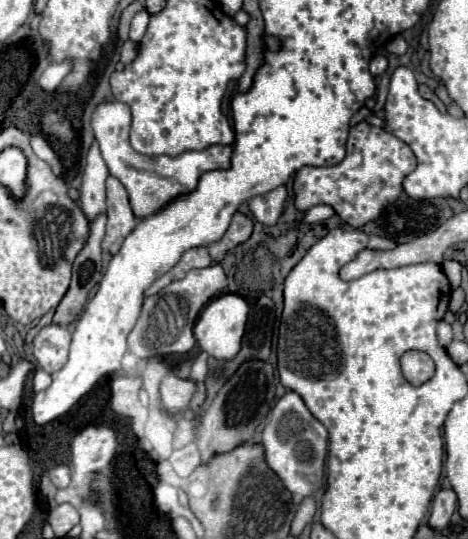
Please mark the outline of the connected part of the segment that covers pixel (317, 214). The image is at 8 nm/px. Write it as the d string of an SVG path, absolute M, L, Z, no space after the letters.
M313 206L311 210L305 212L305 216L301 218L301 224L313 224L313 222L321 222L321 220L327 220L329 216L333 216L333 208L329 206Z

